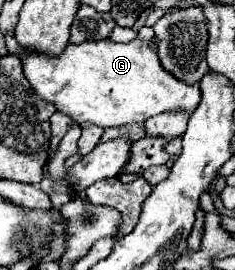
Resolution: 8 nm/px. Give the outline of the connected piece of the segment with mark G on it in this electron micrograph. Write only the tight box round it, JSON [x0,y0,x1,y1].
[19,27,201,127]

